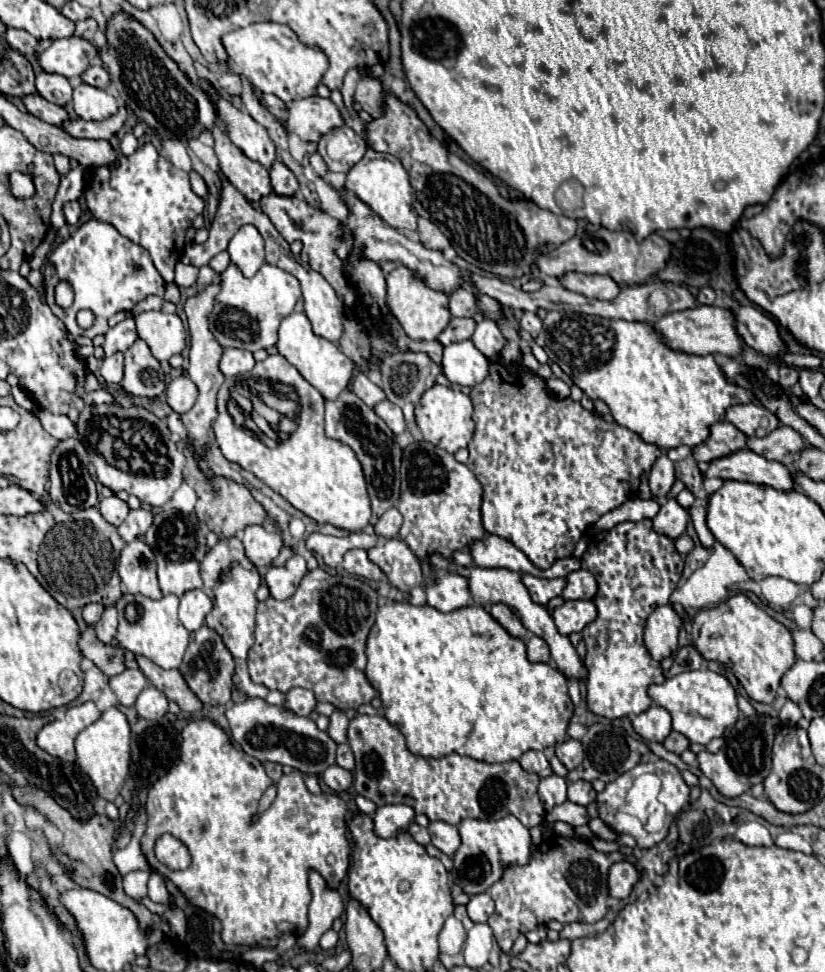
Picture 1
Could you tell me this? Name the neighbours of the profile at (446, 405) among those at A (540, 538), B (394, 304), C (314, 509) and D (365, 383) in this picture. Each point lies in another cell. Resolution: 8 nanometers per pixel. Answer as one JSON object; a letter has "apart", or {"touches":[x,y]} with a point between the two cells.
{"A":{"touches":[473,420]},"B":"apart","C":"apart","D":"apart"}

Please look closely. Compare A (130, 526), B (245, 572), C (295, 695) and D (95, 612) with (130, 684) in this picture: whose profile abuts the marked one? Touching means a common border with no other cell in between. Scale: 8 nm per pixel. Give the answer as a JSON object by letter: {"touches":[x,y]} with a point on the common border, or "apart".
{"A":"apart","B":"apart","C":"apart","D":"apart"}

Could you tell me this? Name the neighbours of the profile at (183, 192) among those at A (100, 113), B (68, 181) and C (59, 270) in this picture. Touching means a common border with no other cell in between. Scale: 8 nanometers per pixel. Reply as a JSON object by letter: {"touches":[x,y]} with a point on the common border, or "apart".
{"A":"apart","B":{"touches":[84,185]},"C":{"touches":[135,243]}}

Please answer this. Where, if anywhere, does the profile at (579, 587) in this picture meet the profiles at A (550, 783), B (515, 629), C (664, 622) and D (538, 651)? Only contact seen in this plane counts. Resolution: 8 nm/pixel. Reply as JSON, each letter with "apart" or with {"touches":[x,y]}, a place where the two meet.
{"A":"apart","B":"apart","C":"apart","D":"apart"}

